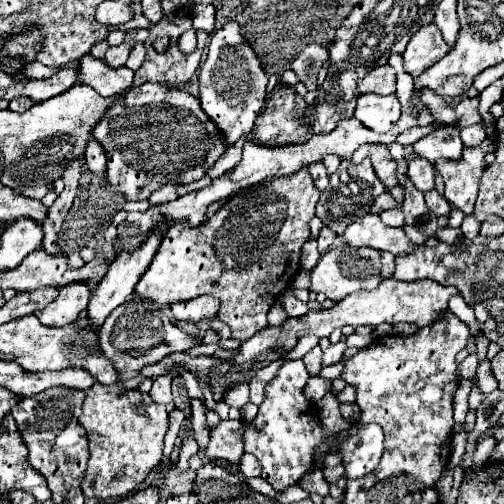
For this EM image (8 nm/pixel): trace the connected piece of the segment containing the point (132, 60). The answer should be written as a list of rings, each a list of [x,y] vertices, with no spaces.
[[[136,45],[136,49],[132,49],[128,61],[126,61],[126,67],[132,69],[132,71],[138,71],[140,65],[144,61],[144,45]]]

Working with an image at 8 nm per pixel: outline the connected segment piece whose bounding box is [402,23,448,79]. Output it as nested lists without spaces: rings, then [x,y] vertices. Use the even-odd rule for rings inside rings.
[[[434,23],[424,25],[408,43],[404,51],[404,73],[412,75],[414,79],[424,73],[424,69],[438,63],[448,53],[448,45],[444,43],[440,31]]]

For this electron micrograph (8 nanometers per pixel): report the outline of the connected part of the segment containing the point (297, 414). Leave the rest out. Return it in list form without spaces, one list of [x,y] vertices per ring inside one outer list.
[[[284,361],[276,377],[268,381],[260,411],[244,433],[244,451],[258,457],[262,479],[266,479],[276,491],[284,491],[300,483],[308,469],[312,469],[314,449],[324,439],[314,403],[304,397],[304,385],[308,379],[310,375],[302,361]]]

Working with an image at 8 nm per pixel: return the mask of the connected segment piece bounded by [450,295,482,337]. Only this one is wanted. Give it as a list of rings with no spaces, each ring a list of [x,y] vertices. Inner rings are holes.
[[[452,297],[450,299],[450,311],[460,319],[460,321],[464,321],[468,327],[470,327],[470,333],[472,333],[472,337],[476,337],[478,335],[478,331],[482,333],[482,325],[478,323],[478,319],[474,317],[474,311],[464,303],[464,299],[462,297]]]

